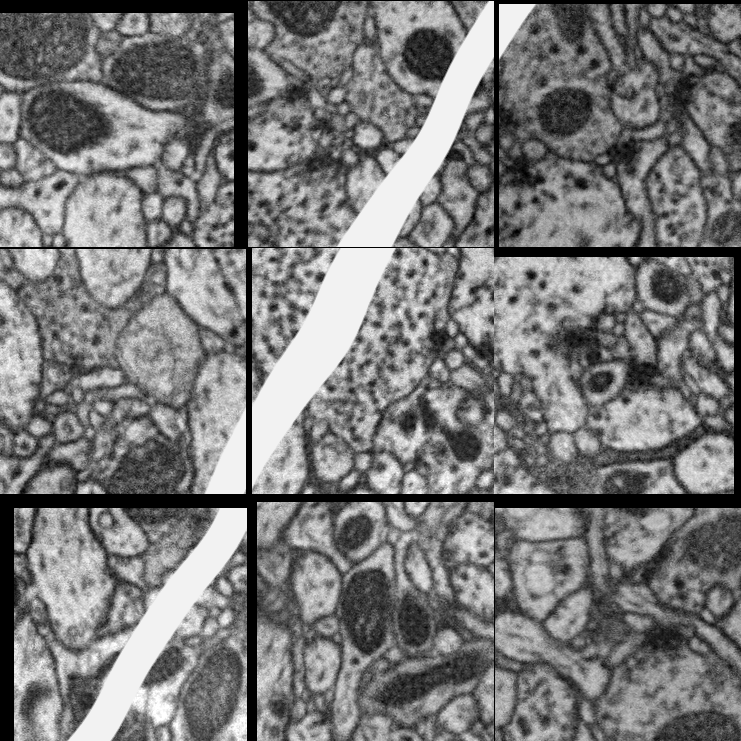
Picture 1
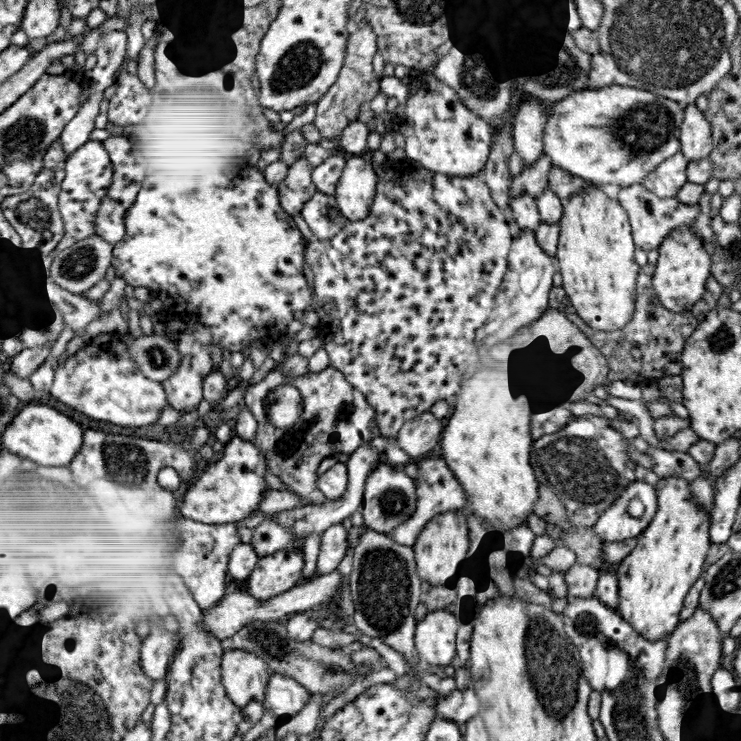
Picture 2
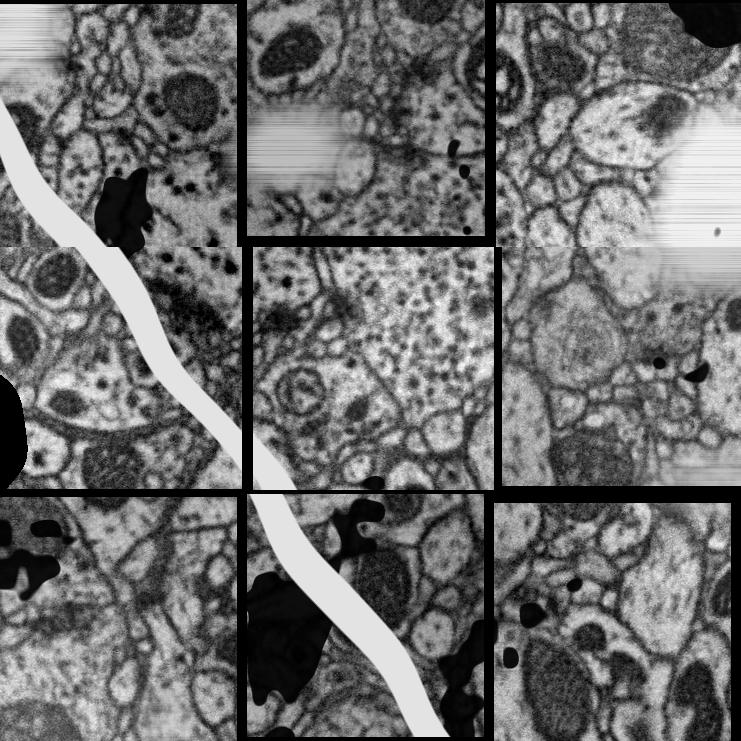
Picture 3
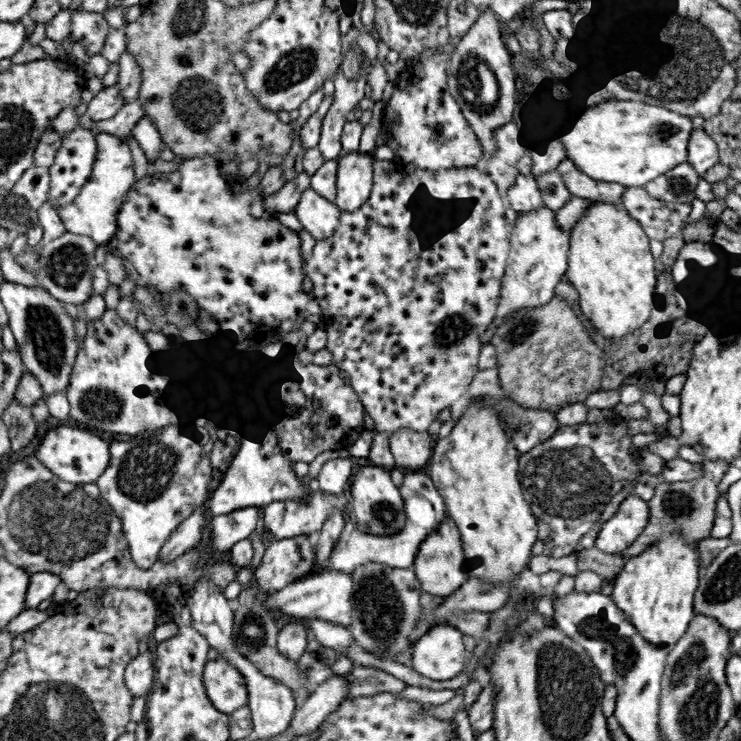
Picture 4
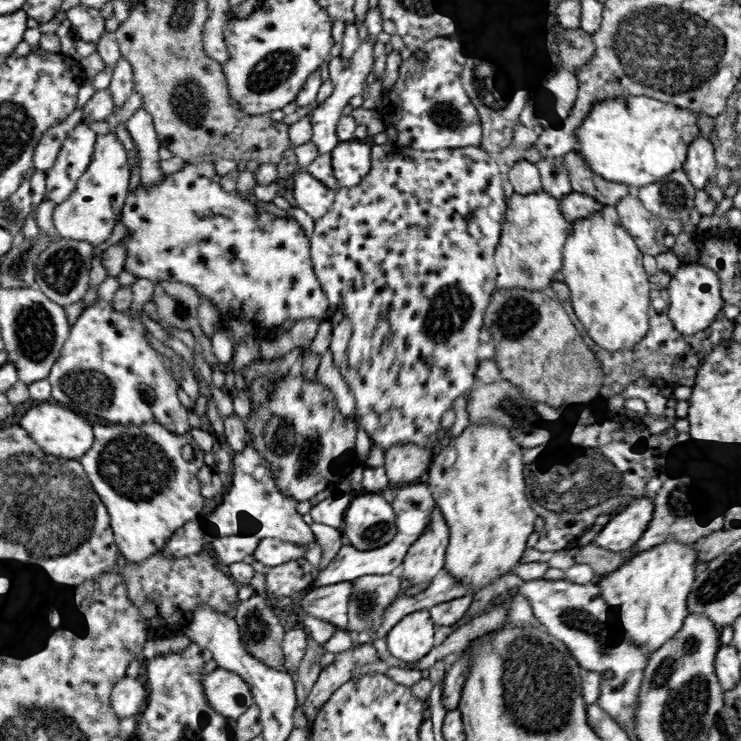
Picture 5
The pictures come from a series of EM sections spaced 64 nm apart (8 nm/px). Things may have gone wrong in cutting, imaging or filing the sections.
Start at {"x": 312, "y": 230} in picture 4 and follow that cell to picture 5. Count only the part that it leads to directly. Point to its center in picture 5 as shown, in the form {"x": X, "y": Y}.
{"x": 311, "y": 197}

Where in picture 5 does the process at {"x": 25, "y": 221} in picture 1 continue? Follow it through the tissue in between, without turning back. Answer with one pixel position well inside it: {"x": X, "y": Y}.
{"x": 694, "y": 296}

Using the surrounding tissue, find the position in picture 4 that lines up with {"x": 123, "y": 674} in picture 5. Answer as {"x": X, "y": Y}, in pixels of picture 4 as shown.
{"x": 131, "y": 660}

